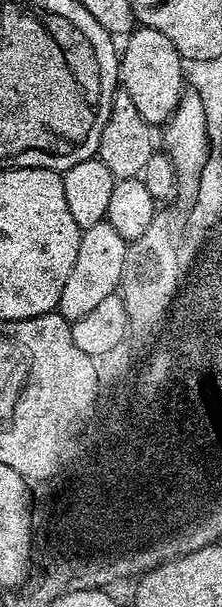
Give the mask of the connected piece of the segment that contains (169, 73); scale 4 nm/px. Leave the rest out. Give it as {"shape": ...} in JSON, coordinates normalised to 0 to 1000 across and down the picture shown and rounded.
{"shape":[[[613,44],[568,56],[559,74],[545,74],[545,92],[536,97],[536,132],[545,143],[599,163],[599,176],[617,176],[635,196],[653,196],[685,209],[730,208],[779,189],[788,178],[806,175],[806,166],[833,152],[833,102],[797,77],[761,71],[748,58],[725,58],[725,51],[689,51]]]}

